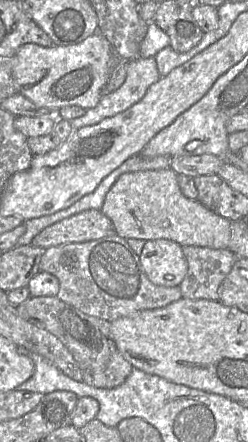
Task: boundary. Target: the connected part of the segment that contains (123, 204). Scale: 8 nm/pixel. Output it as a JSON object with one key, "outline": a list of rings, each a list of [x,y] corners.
{"outline":[[[171,168],[123,173],[107,192],[100,211],[111,220],[115,234],[124,239],[134,238],[144,241],[169,239],[181,246],[228,249],[231,239],[231,221],[209,210],[197,199],[191,200],[184,196],[177,176]]]}

